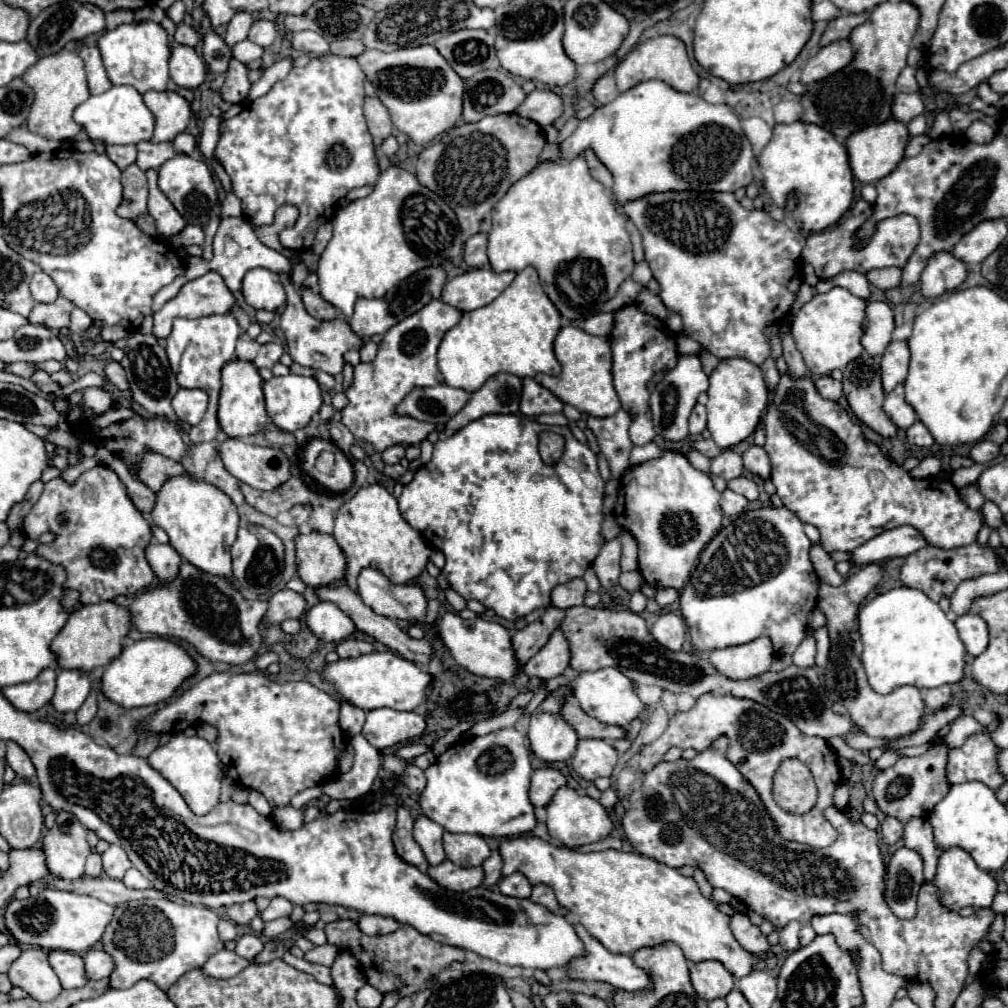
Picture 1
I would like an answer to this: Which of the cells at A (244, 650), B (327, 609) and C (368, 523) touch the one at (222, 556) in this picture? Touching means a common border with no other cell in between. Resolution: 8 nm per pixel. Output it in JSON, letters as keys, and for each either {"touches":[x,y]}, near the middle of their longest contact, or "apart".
{"A":{"touches":[211,573]},"B":"apart","C":"apart"}

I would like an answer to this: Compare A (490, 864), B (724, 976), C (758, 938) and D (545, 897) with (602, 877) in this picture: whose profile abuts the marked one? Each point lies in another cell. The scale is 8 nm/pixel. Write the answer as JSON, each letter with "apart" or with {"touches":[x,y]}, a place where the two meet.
{"A":{"touches":[502,862]},"B":{"touches":[721,963]},"C":{"touches":[738,941]},"D":{"touches":[555,895]}}

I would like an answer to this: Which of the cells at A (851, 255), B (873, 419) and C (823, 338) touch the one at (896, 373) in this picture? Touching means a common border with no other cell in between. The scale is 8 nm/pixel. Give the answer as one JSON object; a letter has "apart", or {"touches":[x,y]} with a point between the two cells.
{"A":"apart","B":{"touches":[881,377]},"C":"apart"}

